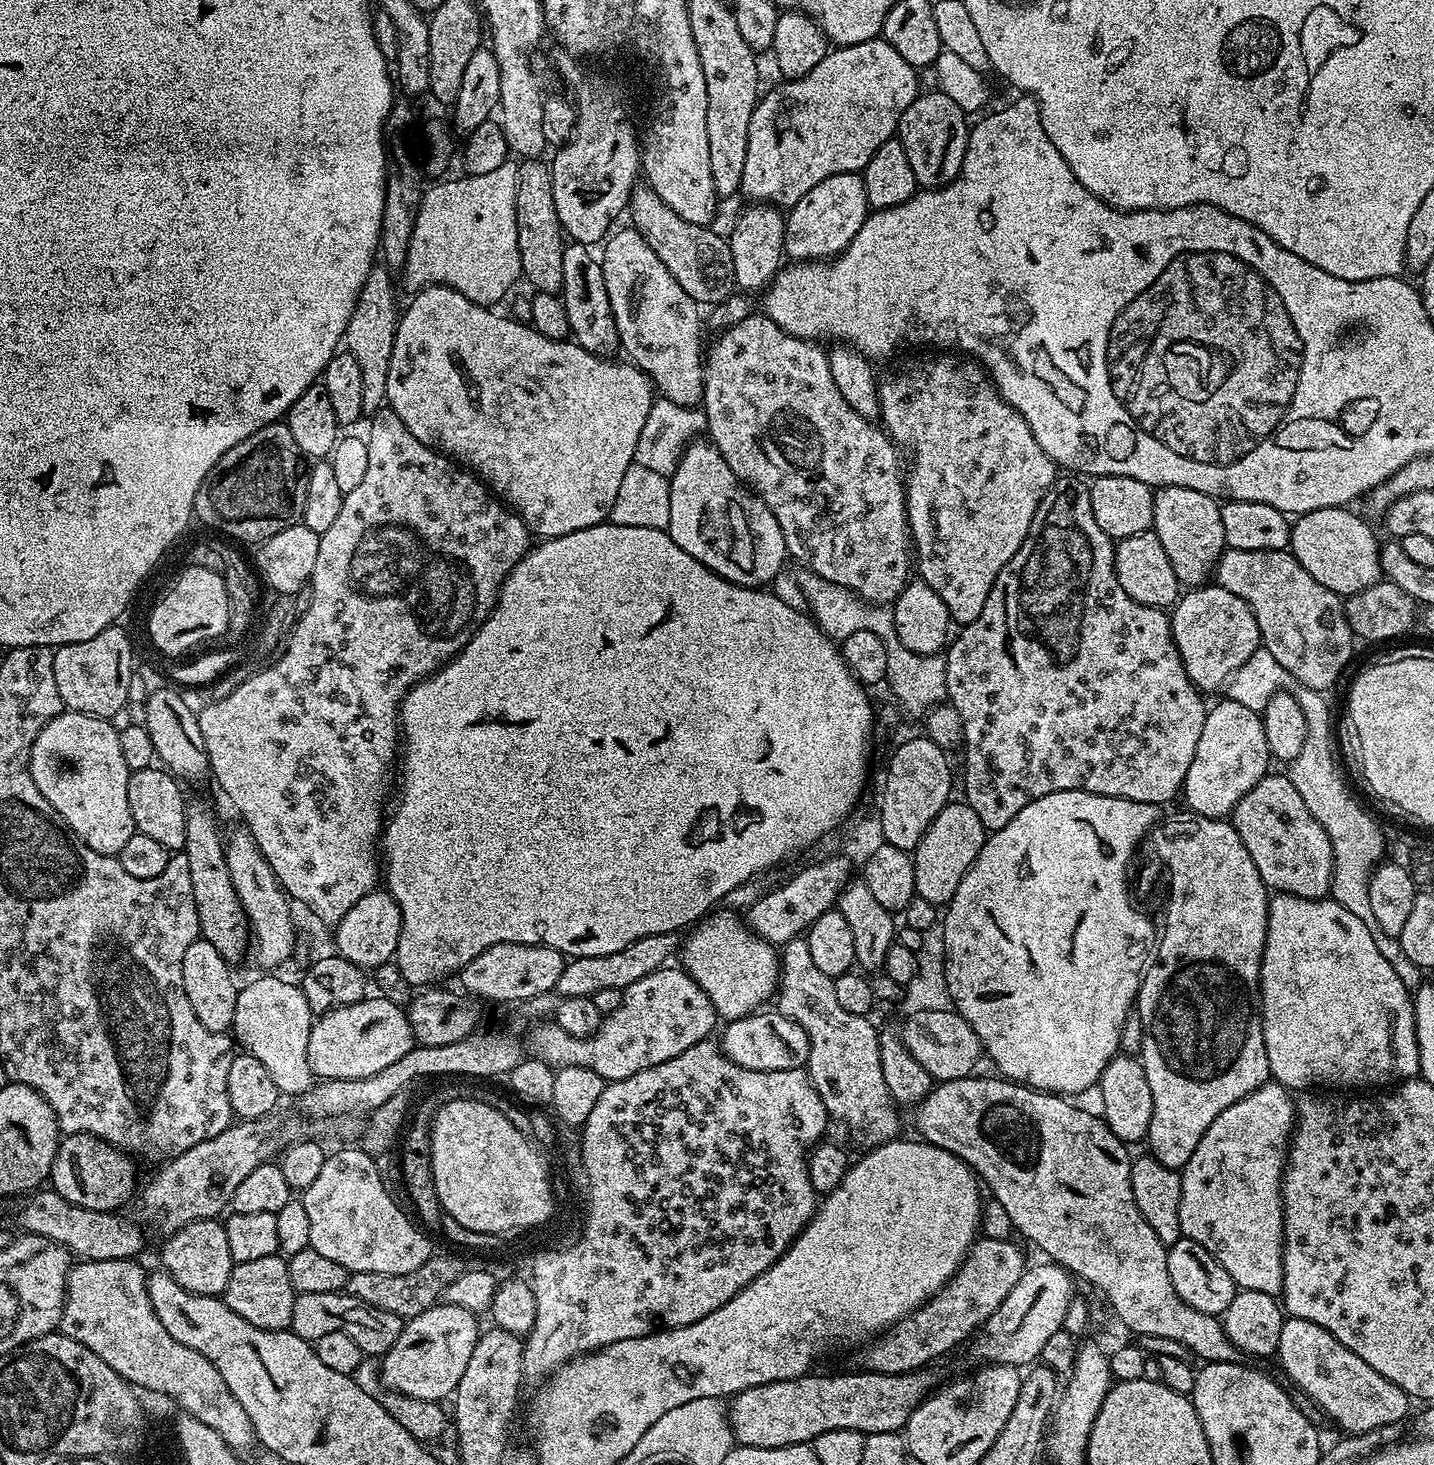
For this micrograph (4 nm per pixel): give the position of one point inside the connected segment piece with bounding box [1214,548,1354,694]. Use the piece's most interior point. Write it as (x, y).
(1300, 622)

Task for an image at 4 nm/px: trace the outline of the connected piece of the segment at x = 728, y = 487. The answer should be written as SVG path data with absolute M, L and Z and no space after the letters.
M704 438L685 448L670 477L670 526L666 531L686 554L735 584L771 585L768 583L783 570L788 556L778 518L726 466L715 444Z

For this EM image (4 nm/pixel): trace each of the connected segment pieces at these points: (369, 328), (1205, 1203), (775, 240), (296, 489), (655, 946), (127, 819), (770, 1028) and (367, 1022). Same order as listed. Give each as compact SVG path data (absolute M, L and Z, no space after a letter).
M382 264L373 265L372 270L359 291L358 302L347 322L347 330L344 332L344 344L349 355L358 362L358 368L362 373L362 408L363 413L368 416L375 415L385 405L386 377L390 364L390 356L393 354L394 338L396 337L396 322L398 319L398 308L396 312L396 300L394 298L394 284L391 271Z
M1275 1082L1258 1086L1258 1090L1246 1094L1246 1098L1238 1098L1238 1102L1234 1102L1234 1106L1226 1106L1226 1110L1222 1110L1222 1114L1218 1114L1218 1118L1214 1118L1214 1122L1210 1122L1206 1134L1202 1134L1202 1142L1198 1142L1194 1154L1190 1154L1190 1162L1186 1162L1182 1169L1180 1177L1182 1182L1182 1198L1180 1199L1181 1233L1187 1239L1198 1242L1198 1246L1202 1246L1210 1254L1214 1254L1216 1261L1227 1270L1230 1278L1234 1278L1237 1289L1240 1290L1258 1290L1262 1294L1276 1296L1282 1289L1282 1274L1284 1273L1284 1205L1280 1202L1280 1182L1288 1159L1290 1133L1294 1127L1295 1119L1296 1106L1293 1093L1289 1089Z
M752 202L747 206L749 208L737 218L726 239L733 254L735 287L741 293L753 294L767 288L782 267L786 216L781 209L770 204Z
M287 423L268 424L226 450L210 474L206 474L194 498L195 519L244 544L259 546L303 521L309 467Z
M671 932L666 934L650 934L630 942L630 946L622 946L614 954L598 954L597 956L578 956L569 959L562 970L562 978L558 978L555 991L560 996L592 996L598 990L629 988L638 978L646 978L654 970L665 967L668 960L673 959L678 948L677 937Z
M67 710L55 716L42 726L38 738L34 738L34 746L30 750L28 769L34 778L34 786L42 790L42 798L62 814L62 818L90 846L90 850L98 850L103 856L116 856L126 842L137 832L134 818L130 814L130 798L128 797L129 770L126 758L122 758L122 749L118 743L120 733L117 725L103 716L91 716L81 712Z
M757 1010L750 1016L743 1016L737 1020L727 1021L723 1026L724 1040L722 1039L722 1051L738 1066L746 1066L746 1070L794 1070L804 1068L808 1062L810 1042L806 1030L798 1026L790 1018L786 1018L779 1010Z
M372 994L353 1004L331 1008L329 1012L313 1019L309 1038L309 1066L313 1077L320 1080L365 1080L370 1078L370 1074L378 1074L378 1070L386 1070L386 1066L398 1062L398 1058L403 1058L413 1047L412 1027L407 1011L384 996Z

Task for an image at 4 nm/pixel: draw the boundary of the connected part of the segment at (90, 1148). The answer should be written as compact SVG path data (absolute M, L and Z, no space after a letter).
M83 1132L73 1136L65 1135L52 1163L50 1184L66 1202L82 1206L86 1210L116 1212L137 1191L136 1164L129 1153L107 1144Z

